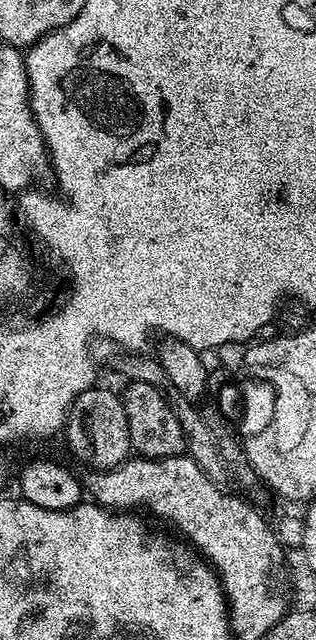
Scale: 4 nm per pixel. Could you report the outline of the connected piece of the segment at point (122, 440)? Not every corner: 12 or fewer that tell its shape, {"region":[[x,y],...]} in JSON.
{"region":[[93,387],[72,400],[62,437],[92,471],[129,460],[121,394]]}

